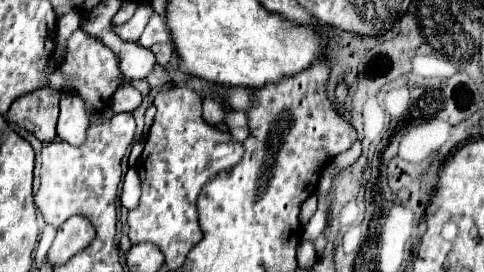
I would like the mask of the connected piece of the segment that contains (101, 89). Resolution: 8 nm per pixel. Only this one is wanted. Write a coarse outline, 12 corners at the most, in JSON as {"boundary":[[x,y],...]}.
{"boundary":[[77,29],[59,71],[87,113],[123,85],[109,47]]}

